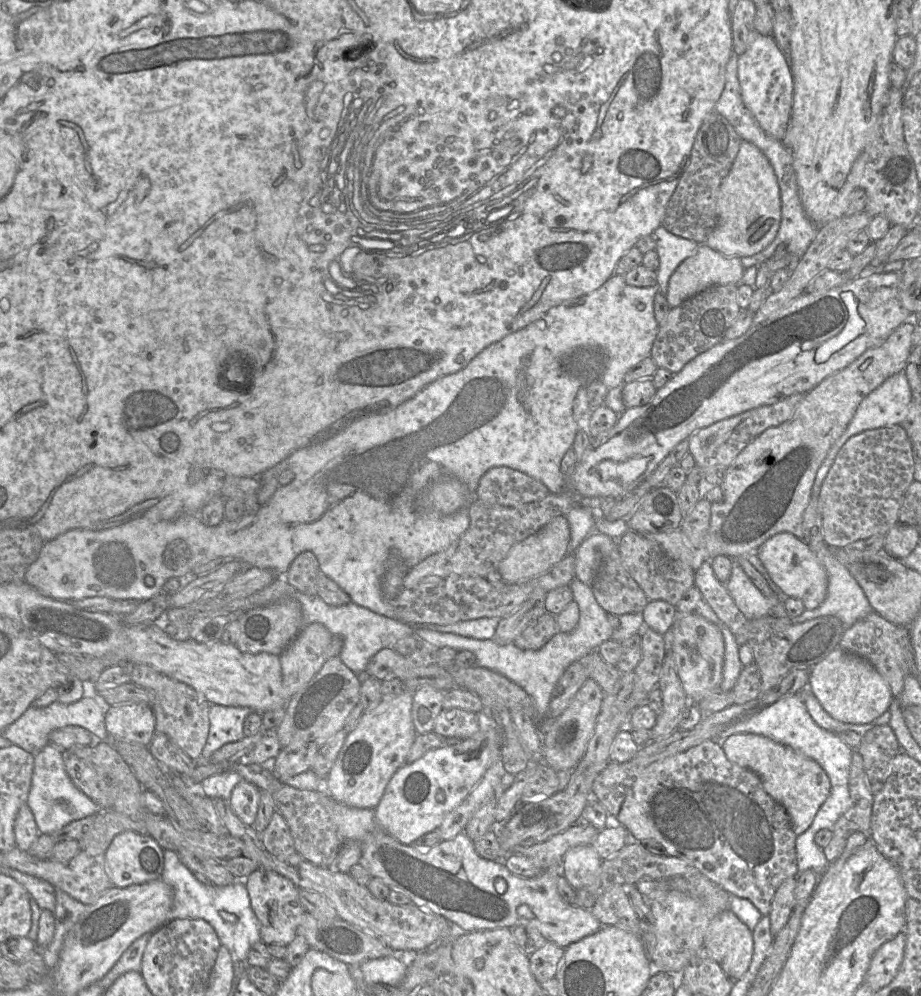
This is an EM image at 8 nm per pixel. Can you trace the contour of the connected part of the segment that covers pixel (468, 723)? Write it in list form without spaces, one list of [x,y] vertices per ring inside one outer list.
[[[460,708],[442,709],[433,732],[444,737],[468,739],[481,730],[477,713]]]

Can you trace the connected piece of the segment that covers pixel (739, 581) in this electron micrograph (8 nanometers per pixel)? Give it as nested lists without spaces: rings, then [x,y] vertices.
[[[735,561],[725,586],[737,607],[748,620],[758,619],[771,613],[772,606],[769,600]]]

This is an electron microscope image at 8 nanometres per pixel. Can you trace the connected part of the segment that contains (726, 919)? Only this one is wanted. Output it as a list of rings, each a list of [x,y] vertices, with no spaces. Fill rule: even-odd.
[[[725,909],[709,924],[703,947],[730,978],[737,980],[750,966],[753,934],[730,909]]]

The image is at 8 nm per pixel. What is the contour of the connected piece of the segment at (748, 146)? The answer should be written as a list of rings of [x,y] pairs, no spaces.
[[[742,140],[741,145],[717,196],[717,225],[703,244],[726,256],[752,256],[765,249],[776,237],[781,225],[781,195],[774,169],[764,153],[753,143]]]

